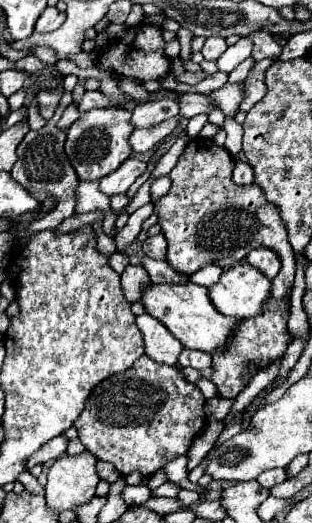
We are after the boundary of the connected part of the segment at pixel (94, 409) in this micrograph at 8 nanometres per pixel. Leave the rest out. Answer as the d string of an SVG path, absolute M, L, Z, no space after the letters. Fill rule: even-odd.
M142 356L126 372L114 374L94 388L74 426L80 442L98 460L114 464L122 476L132 472L150 476L190 448L206 424L204 404L202 392L184 380L178 366L156 364Z

